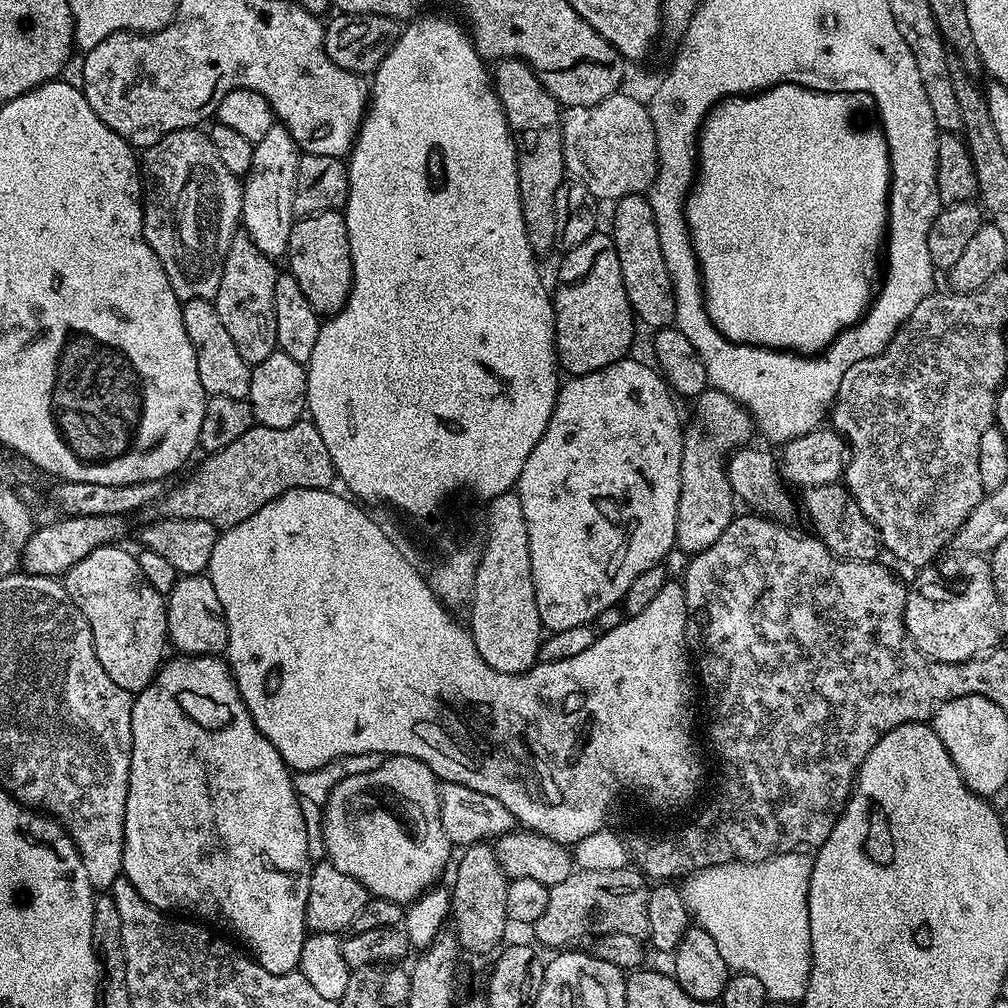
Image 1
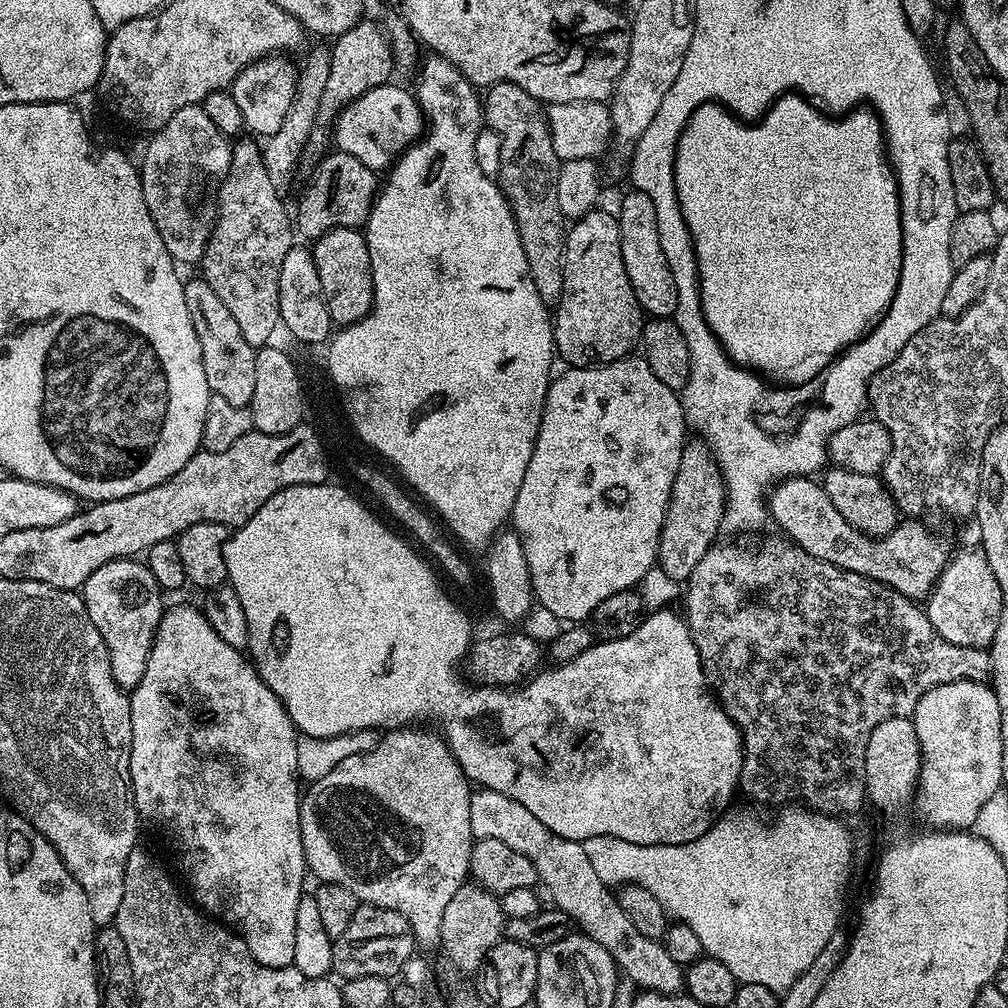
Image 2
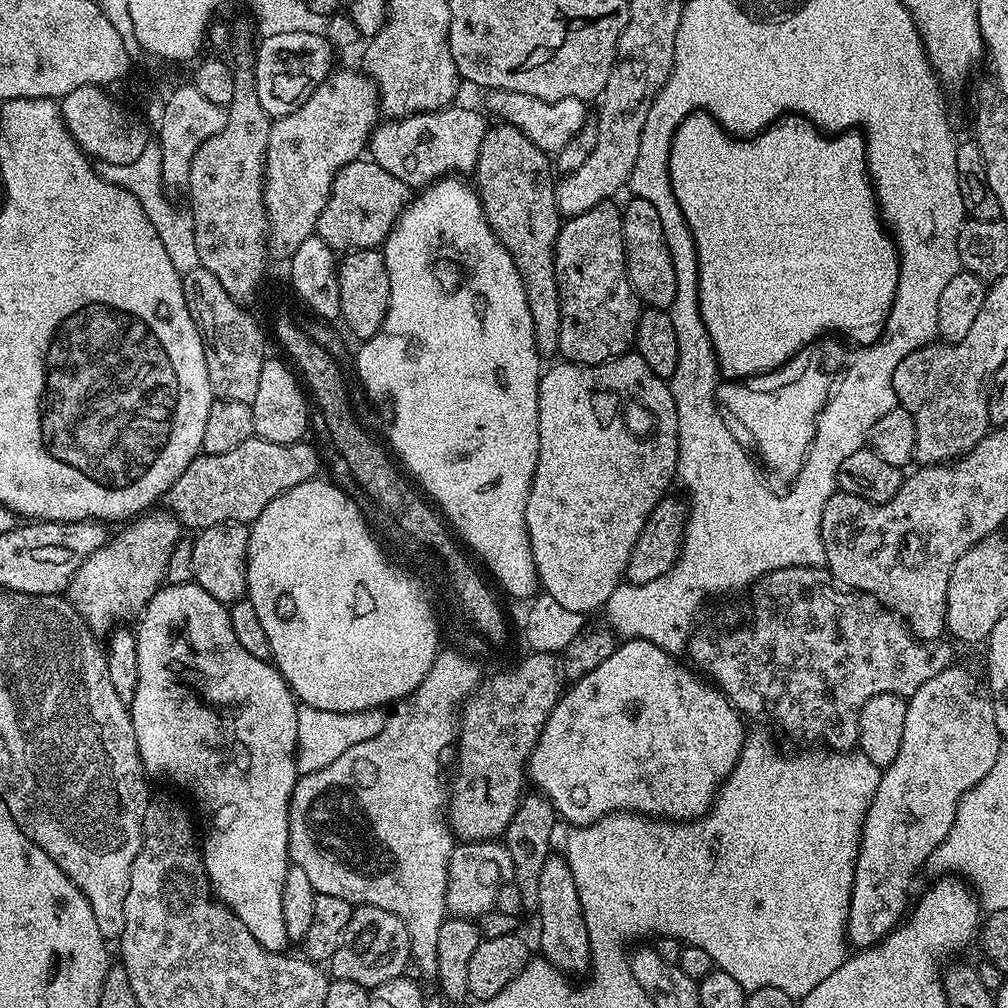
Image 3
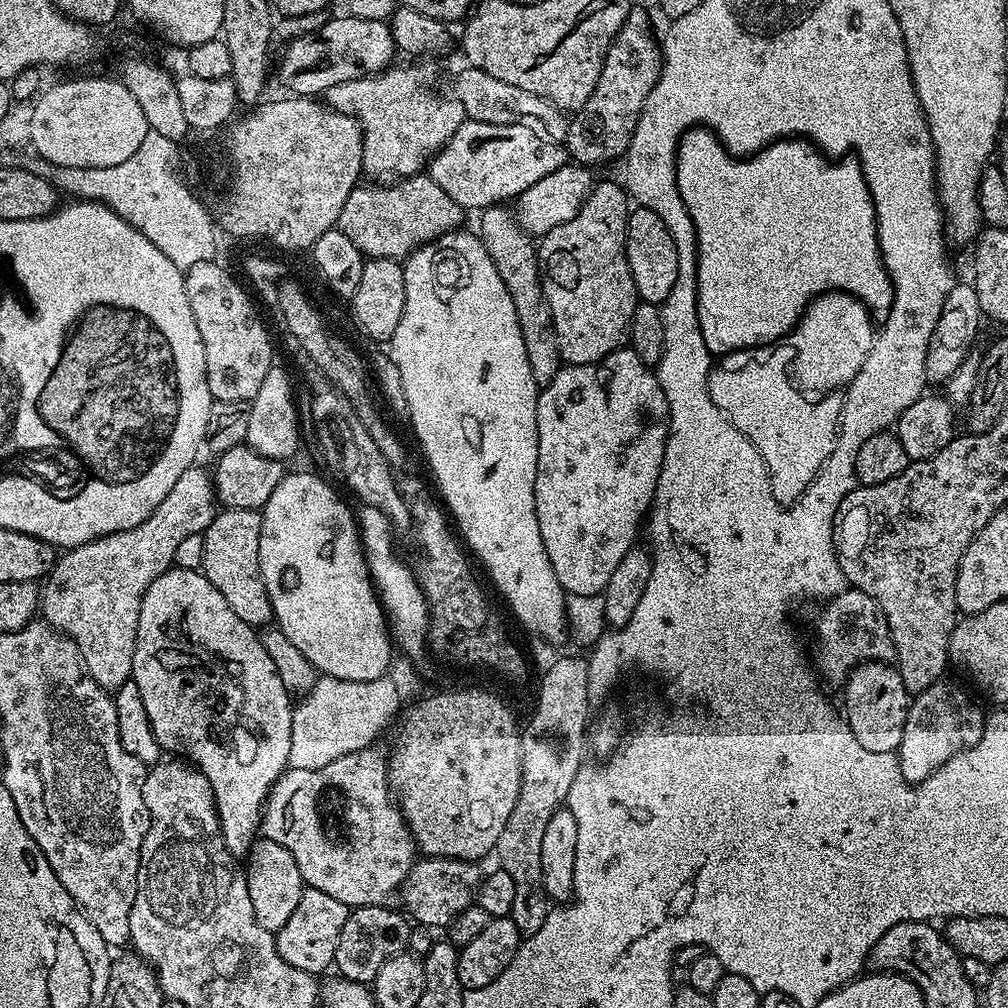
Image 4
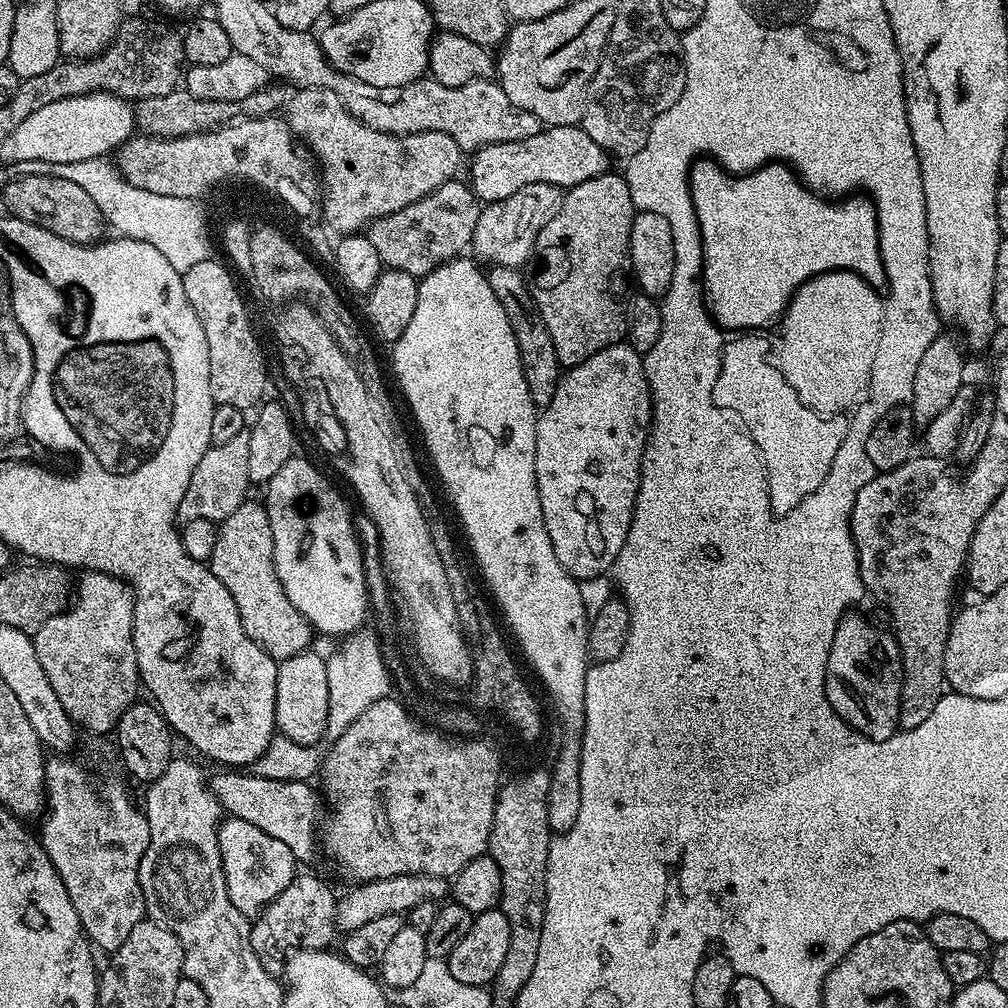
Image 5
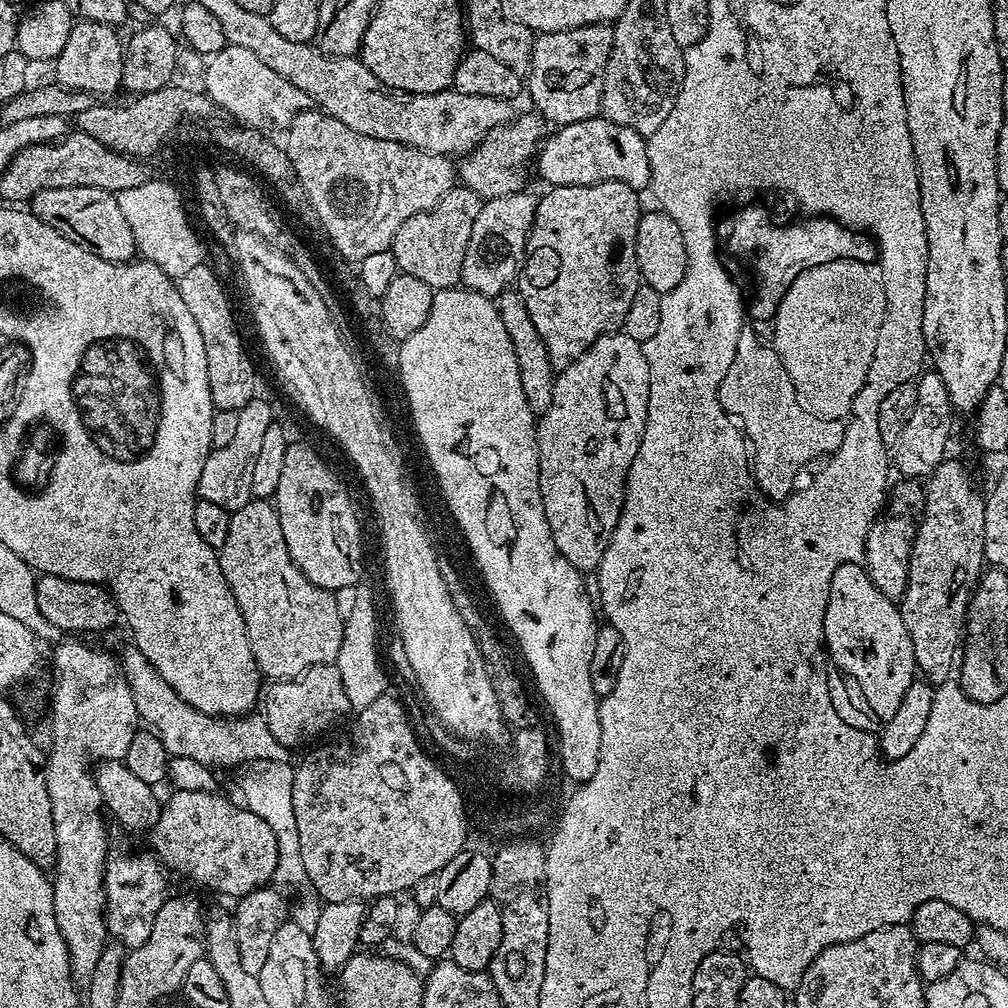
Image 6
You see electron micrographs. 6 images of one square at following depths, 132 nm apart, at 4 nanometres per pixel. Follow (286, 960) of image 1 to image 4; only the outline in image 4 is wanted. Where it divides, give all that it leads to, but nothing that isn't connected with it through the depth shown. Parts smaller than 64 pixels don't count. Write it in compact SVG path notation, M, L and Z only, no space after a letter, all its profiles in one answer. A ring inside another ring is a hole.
M173 566L150 582L150 590L142 598L131 680L142 693L161 749L179 754L212 783L224 844L233 856L243 857L257 839L262 809L273 782L288 768L294 707L293 697L274 670L274 661L266 654L257 629L230 610L226 598L214 590L203 571Z

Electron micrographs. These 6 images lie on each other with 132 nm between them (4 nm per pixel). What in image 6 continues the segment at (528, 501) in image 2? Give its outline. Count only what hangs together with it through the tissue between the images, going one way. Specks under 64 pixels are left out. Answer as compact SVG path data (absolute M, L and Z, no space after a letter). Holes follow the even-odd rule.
M623 330L609 332L606 336L599 336L595 342L570 366L559 369L554 382L554 398L550 406L539 417L536 426L536 441L538 442L538 462L540 463L540 493L542 494L542 506L546 514L546 522L550 522L550 534L554 538L554 546L582 574L595 573L602 562L602 554L614 534L614 526L620 521L620 511L624 505L624 483L630 470L630 462L634 462L634 454L638 454L638 446L642 442L642 434L646 430L648 421L648 399L650 398L650 366L646 362L644 345L634 338L627 336Z

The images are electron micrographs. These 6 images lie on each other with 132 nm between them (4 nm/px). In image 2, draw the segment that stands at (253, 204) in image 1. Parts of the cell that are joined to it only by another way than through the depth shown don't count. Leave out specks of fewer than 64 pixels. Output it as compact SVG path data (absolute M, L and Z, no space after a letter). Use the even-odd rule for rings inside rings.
M320 42L317 48L312 49L304 60L304 68L299 69L296 77L296 97L290 102L290 110L286 110L286 118L282 118L282 130L278 134L267 137L262 144L262 153L266 170L269 171L270 182L277 190L284 187L292 180L296 172L296 159L300 156L300 147L308 140L312 126L318 122L320 115L320 99L326 90L326 78L330 78L331 47Z

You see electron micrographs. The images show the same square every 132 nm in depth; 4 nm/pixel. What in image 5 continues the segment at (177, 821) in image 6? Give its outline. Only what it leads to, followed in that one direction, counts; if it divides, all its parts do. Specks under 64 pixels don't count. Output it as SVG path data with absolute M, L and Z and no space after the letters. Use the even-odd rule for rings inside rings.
M228 818L220 825L218 846L222 854L222 866L226 874L226 886L230 894L230 902L242 910L242 914L255 918L290 882L298 875L296 855L286 846L286 842L278 842L278 838L270 838L266 830L258 830L251 822L242 822L242 818Z

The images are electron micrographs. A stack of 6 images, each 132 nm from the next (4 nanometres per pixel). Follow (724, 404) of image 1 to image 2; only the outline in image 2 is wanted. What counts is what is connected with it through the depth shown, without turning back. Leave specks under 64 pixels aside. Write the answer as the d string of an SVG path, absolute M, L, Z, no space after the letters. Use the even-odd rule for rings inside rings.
M699 438L687 441L682 450L682 458L678 462L678 474L674 478L674 486L670 490L670 502L664 515L662 534L658 542L656 563L670 579L677 582L686 582L690 574L694 574L694 566L706 558L713 544L717 543L724 523L724 508L728 505L728 490L724 487L724 475L720 472L720 464L712 457L708 445Z

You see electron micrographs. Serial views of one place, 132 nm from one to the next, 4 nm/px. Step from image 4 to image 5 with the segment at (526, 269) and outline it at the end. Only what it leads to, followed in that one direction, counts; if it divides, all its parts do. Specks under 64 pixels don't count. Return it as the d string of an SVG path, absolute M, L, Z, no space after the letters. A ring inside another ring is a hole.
M491 265L486 275L490 282L490 290L502 302L502 310L506 310L506 318L510 318L510 330L514 330L514 338L518 342L518 354L522 358L522 374L526 374L526 386L530 390L530 398L537 409L550 406L554 398L554 390L558 390L558 382L562 369L558 362L558 354L554 350L554 342L550 338L550 330L546 330L546 322L542 322L540 312L536 308L536 300L532 297L532 289L525 273L520 268Z

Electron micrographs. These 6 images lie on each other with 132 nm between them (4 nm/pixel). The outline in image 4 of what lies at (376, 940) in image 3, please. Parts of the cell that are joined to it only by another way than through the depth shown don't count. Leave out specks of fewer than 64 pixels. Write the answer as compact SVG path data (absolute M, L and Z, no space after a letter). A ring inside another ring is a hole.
M371 904L361 908L351 909L346 918L346 926L342 926L342 934L338 938L338 950L334 968L343 979L353 980L359 984L371 985L376 978L376 971L390 958L401 955L408 947L408 933L410 929L410 920L403 911L388 908L384 904Z

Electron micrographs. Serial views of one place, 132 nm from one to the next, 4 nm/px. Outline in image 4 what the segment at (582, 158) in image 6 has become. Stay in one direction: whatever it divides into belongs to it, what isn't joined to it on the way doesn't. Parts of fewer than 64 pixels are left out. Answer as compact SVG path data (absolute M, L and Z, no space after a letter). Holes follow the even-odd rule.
M465 119L464 124L458 126L458 130L454 130L454 136L444 143L436 151L435 156L428 161L426 174L434 182L438 182L438 186L442 186L442 190L446 190L446 194L450 194L450 198L454 198L454 202L458 202L460 208L483 210L515 201L516 197L521 196L526 190L530 190L530 186L534 186L534 182L546 178L546 174L554 174L554 170L569 163L569 160L570 157L563 143L549 140L531 123L491 124Z

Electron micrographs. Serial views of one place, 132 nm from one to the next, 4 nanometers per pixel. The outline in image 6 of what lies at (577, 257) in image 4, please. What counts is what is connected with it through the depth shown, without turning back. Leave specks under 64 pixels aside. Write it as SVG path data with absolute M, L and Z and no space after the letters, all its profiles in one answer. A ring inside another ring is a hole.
M602 182L601 184L587 184L586 186L552 186L547 189L548 193L542 195L536 202L536 213L532 228L528 232L528 246L524 253L523 261L518 273L518 290L524 299L526 310L530 310L530 319L534 321L534 327L537 328L538 334L542 334L542 342L546 342L546 354L550 354L552 367L559 370L570 366L599 338L606 336L609 332L614 332L624 327L626 310L630 310L630 301L634 298L636 291L640 289L640 267L638 266L638 222L642 215L640 200L637 189L626 186L622 182Z

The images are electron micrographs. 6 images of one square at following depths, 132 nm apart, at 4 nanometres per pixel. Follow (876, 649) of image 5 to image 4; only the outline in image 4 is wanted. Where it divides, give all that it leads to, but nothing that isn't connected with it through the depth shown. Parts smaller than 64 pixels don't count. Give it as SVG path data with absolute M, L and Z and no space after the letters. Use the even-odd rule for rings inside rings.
M868 660L852 669L842 685L842 691L842 715L848 721L850 730L854 730L854 738L858 738L860 745L875 752L896 752L902 742L910 703L910 694L902 682L899 668L888 662Z

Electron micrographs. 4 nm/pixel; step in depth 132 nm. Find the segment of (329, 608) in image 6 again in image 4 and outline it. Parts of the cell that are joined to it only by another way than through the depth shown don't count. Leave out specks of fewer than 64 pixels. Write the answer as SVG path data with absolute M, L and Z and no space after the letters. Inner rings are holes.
M224 508L217 511L214 522L202 535L205 549L202 554L202 571L205 578L226 598L230 610L257 630L273 623L272 603L262 582L258 562L258 538L262 534L262 515L255 508Z

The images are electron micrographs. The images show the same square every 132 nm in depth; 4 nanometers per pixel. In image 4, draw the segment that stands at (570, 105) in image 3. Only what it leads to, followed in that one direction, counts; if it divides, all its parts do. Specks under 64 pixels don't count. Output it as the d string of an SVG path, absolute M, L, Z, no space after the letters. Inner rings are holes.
M464 66L456 80L455 95L462 102L467 119L491 124L527 124L540 120L539 127L549 140L564 142L568 139L569 117L556 105L538 94L530 94L530 90L522 90L522 86L510 86L510 82L502 82L502 78L494 78L477 68Z

